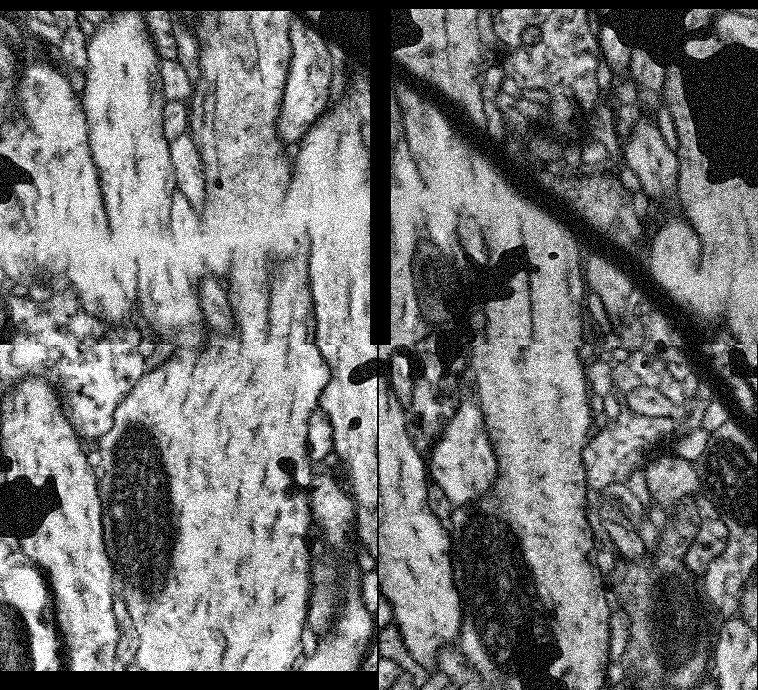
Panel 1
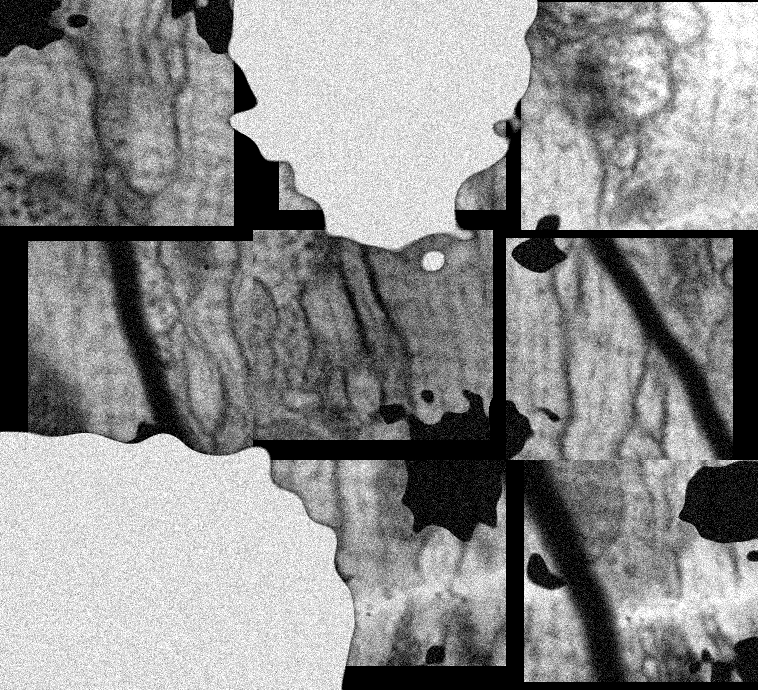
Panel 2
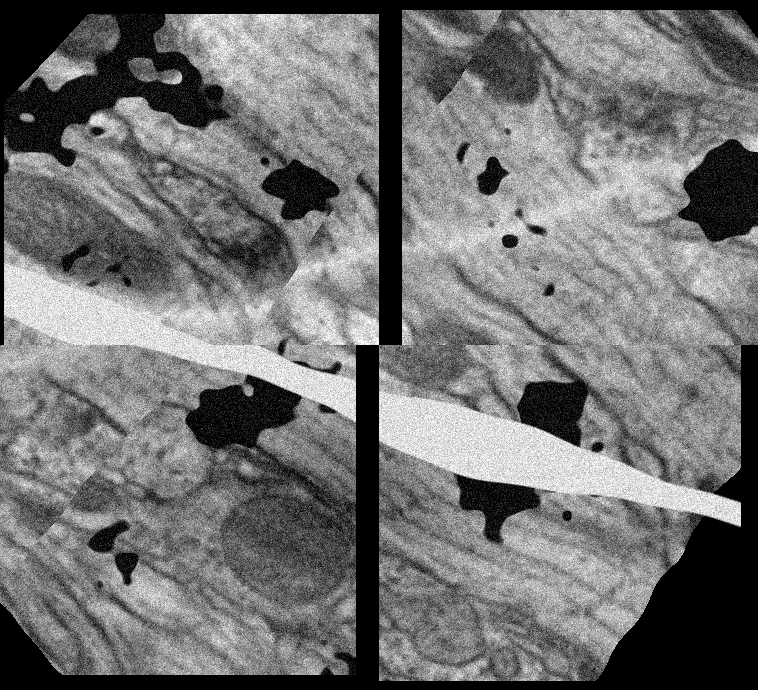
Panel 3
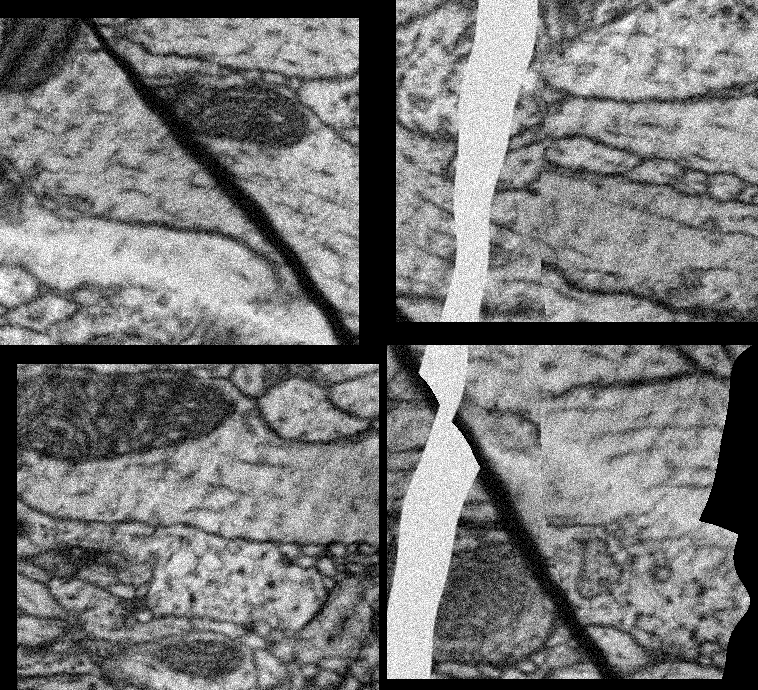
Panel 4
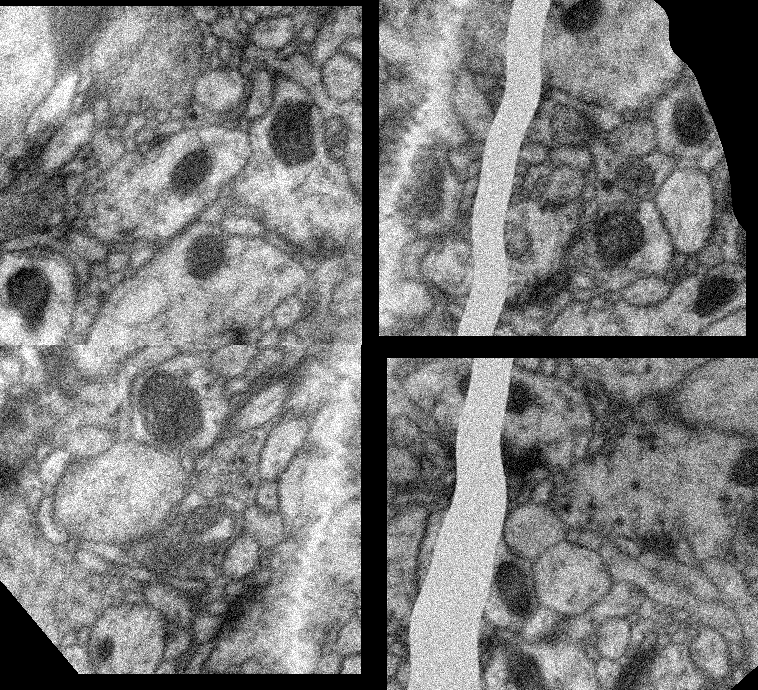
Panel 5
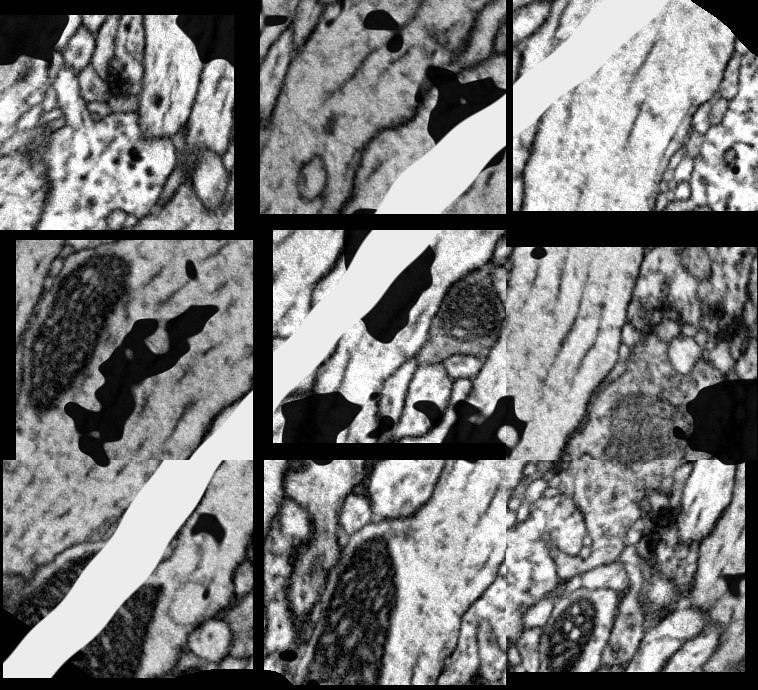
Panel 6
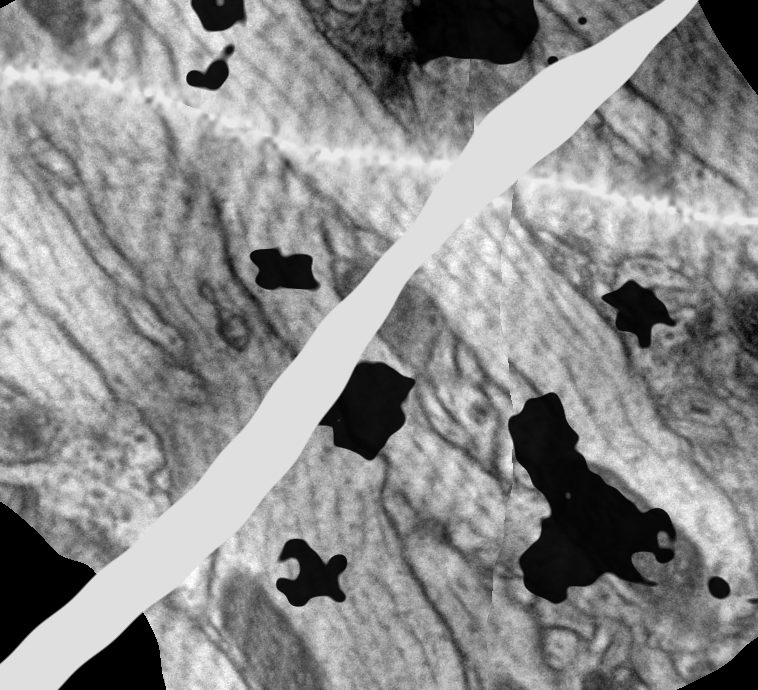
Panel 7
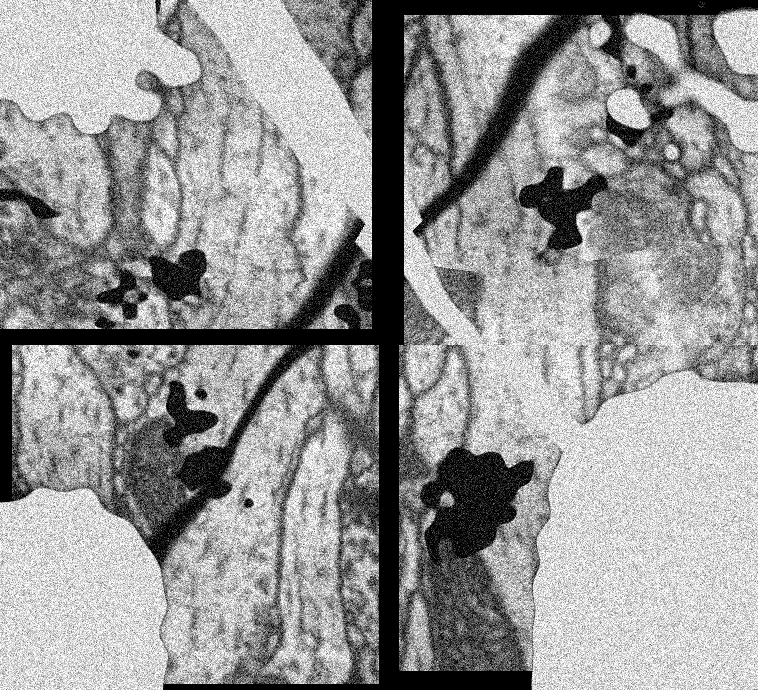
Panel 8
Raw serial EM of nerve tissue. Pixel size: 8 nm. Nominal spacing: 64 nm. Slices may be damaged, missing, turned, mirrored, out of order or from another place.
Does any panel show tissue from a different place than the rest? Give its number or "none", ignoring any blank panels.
5

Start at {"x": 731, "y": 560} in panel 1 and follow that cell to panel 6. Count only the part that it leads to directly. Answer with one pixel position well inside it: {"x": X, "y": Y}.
{"x": 575, "y": 638}

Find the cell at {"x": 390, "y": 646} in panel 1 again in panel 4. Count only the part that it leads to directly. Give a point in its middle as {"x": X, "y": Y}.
{"x": 49, "y": 307}

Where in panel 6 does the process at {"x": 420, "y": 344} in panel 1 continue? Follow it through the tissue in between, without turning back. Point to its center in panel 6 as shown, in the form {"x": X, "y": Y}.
{"x": 395, "y": 392}

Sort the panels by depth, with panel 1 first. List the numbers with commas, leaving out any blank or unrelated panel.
1, 7, 6, 4, 8, 3, 2

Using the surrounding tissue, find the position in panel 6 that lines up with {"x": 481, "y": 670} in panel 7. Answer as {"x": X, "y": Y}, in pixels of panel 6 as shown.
{"x": 175, "y": 561}

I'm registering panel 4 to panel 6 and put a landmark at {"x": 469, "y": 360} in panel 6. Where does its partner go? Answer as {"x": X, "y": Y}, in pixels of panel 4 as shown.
{"x": 407, "y": 388}

